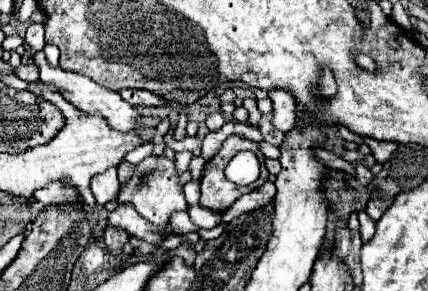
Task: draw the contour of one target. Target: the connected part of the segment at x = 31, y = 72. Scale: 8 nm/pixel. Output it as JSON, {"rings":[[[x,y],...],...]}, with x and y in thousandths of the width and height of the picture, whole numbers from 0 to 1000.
{"rings":[[[51,216],[47,230],[37,230],[37,251],[56,278],[84,278],[89,271],[89,230],[79,230],[79,216]]]}

